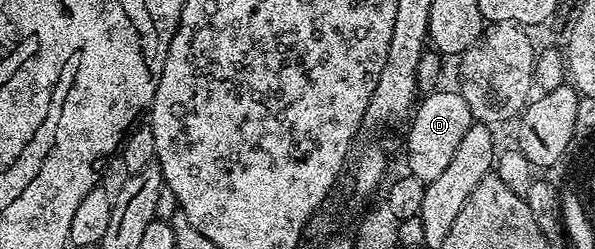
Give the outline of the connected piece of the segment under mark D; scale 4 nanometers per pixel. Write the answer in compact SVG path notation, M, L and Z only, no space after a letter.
M458 90L439 91L428 91L424 95L427 97L424 100L422 97L418 101L417 107L410 117L410 120L412 119L411 129L407 132L406 171L423 181L424 184L433 182L433 178L438 178L447 169L457 146L461 143L462 136L465 135L465 130L469 130L469 126L473 123L469 102L465 102L465 98Z

